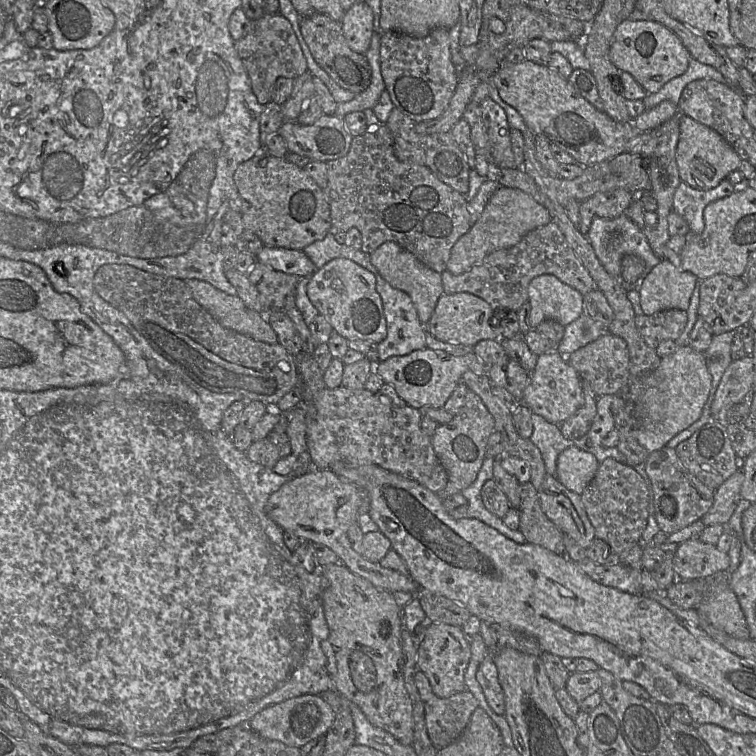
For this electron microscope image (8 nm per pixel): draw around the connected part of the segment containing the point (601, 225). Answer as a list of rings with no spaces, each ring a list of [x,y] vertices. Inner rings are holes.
[[[625,213],[613,219],[595,217],[586,236],[593,246],[595,253],[605,270],[616,278],[621,278],[621,260],[626,254],[635,254],[643,259],[646,264],[647,274],[662,260],[662,258],[658,257],[653,252],[643,231]]]

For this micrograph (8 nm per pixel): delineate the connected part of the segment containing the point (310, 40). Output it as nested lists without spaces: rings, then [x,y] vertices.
[[[315,11],[300,18],[300,30],[317,64],[343,89],[355,95],[364,92],[371,84],[372,69],[364,54],[353,51],[344,36],[341,21]]]

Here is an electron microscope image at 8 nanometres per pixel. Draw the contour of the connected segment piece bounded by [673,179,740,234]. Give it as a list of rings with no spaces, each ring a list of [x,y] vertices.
[[[725,179],[712,189],[698,190],[681,181],[673,196],[673,212],[686,220],[691,233],[700,234],[705,227],[704,209],[706,206],[731,195],[739,187]]]

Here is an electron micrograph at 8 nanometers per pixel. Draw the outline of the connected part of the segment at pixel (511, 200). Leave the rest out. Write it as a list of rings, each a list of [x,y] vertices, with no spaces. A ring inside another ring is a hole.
[[[500,186],[489,199],[477,222],[451,249],[447,270],[459,275],[480,264],[490,253],[516,246],[530,231],[552,222],[548,210],[526,192]]]

